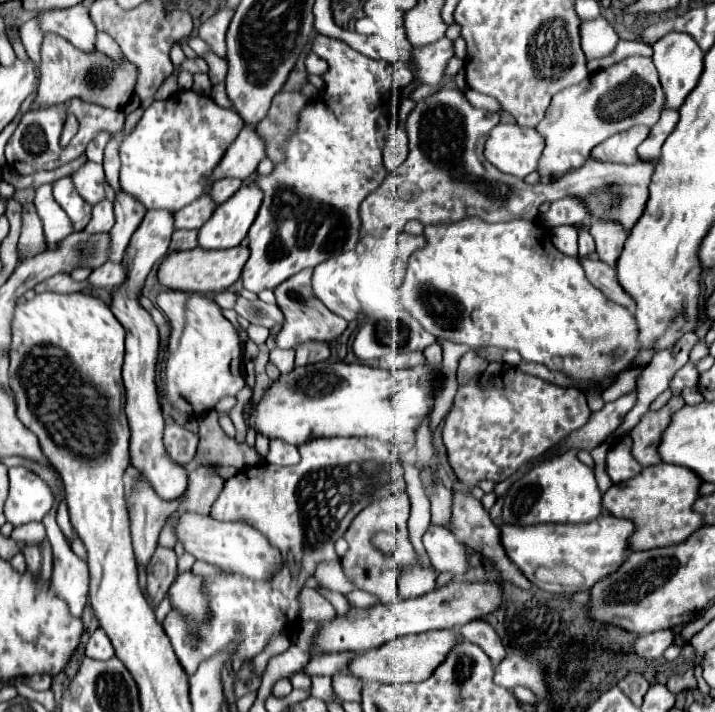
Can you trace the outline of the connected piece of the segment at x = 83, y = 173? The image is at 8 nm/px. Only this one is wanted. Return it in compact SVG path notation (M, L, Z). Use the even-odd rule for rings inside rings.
M87 161L73 177L75 181L75 189L81 193L81 197L95 205L99 201L103 201L105 197L105 173L103 173L103 165L91 163Z

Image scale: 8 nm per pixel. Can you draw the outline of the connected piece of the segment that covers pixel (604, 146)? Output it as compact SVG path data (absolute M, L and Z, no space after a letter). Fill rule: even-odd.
M635 125L623 133L617 133L597 145L591 151L591 157L597 161L607 161L607 163L621 163L621 165L631 165L637 161L637 145L647 137L649 127L645 125Z

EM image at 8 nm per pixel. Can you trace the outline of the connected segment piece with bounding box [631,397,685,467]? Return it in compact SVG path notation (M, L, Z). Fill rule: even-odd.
M671 397L669 403L659 411L647 411L639 425L631 431L633 437L633 457L643 465L657 465L659 463L659 441L663 435L663 429L667 429L671 421L671 413L679 411L685 405L681 397Z

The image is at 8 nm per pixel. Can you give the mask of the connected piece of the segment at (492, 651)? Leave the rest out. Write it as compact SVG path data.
M483 619L469 621L463 627L459 627L459 633L461 633L463 639L479 645L489 655L489 659L493 661L493 665L497 665L499 661L503 661L505 647L499 641L499 635L495 633L495 629L491 629L491 625L487 625L487 621L483 621Z

